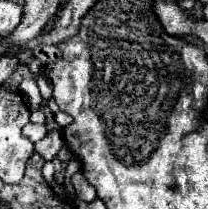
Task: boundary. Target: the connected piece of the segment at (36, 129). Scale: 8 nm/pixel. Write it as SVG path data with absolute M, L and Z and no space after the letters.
M28 122L28 124L24 126L22 134L24 134L30 142L38 142L38 140L46 138L48 130L46 130L46 126L44 126L44 124L34 124L34 122Z

